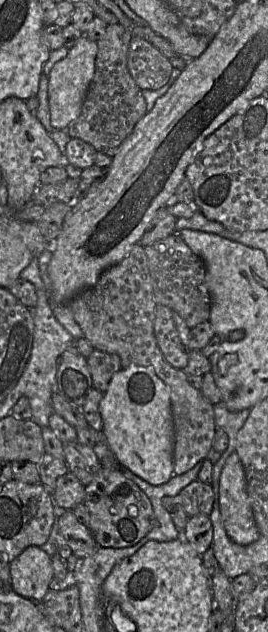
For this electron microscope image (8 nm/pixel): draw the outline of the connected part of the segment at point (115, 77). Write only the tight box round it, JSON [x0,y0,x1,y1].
[66,24,148,157]

